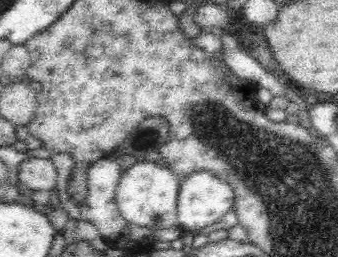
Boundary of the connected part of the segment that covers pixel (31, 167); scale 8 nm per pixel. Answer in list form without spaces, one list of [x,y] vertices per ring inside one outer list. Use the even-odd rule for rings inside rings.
[[[27,157],[17,166],[19,184],[32,190],[51,191],[56,188],[57,171],[54,162],[49,159]]]

